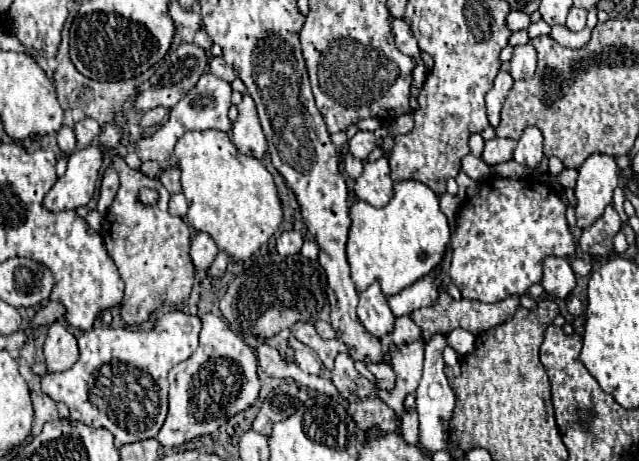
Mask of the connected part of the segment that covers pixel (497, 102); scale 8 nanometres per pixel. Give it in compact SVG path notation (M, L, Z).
M501 69L499 75L495 77L495 83L493 83L491 91L485 95L485 101L487 101L487 117L489 117L489 123L491 123L493 129L501 121L499 113L501 113L501 107L503 107L503 101L507 97L507 93L511 91L511 85L513 85L511 75L505 69Z

